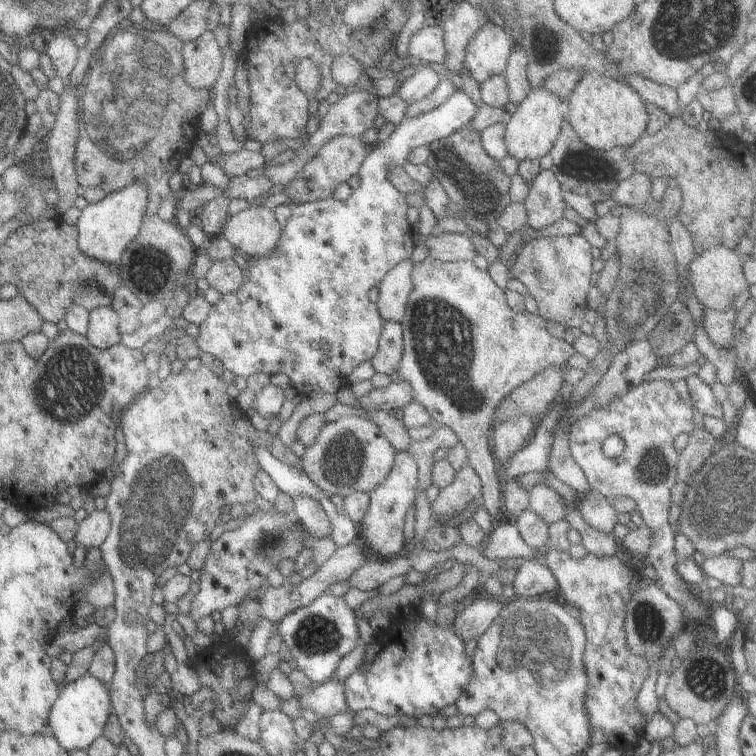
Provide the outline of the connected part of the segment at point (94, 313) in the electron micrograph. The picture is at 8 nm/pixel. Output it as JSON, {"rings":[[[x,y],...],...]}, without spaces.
{"rings":[[[98,307],[88,312],[88,324],[85,338],[91,346],[98,349],[109,348],[119,343],[117,330],[118,316],[110,307]]]}

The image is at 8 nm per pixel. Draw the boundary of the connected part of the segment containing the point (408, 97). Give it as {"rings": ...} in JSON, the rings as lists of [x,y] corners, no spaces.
{"rings":[[[421,64],[403,83],[398,84],[394,93],[397,98],[401,98],[407,104],[417,102],[427,96],[437,86],[440,79],[441,76],[435,70],[429,68],[427,64]]]}

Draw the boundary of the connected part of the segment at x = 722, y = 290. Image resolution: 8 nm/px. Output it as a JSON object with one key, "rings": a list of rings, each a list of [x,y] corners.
{"rings":[[[716,245],[693,257],[688,268],[688,281],[690,282],[692,293],[702,308],[723,311],[731,309],[733,300],[742,292],[748,289],[742,276],[741,264],[745,256],[737,254],[734,249]]]}

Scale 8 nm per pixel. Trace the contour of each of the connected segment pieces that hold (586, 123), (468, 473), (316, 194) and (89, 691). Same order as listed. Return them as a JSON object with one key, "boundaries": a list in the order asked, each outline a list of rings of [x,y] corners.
{"boundaries":[[[[584,73],[566,100],[568,109],[565,121],[585,146],[600,152],[615,147],[624,149],[631,146],[647,126],[647,111],[637,92],[611,77]]],[[[462,465],[455,471],[451,484],[439,489],[435,500],[430,503],[433,522],[441,525],[453,514],[461,512],[473,498],[480,496],[481,484],[475,471],[468,465]]],[[[335,135],[327,139],[303,168],[285,184],[283,192],[289,197],[290,203],[311,202],[317,199],[331,199],[332,192],[341,182],[346,182],[358,172],[361,161],[370,150],[358,136]]],[[[85,673],[73,682],[59,687],[57,698],[51,704],[47,714],[48,734],[57,740],[57,744],[63,750],[73,750],[73,748],[85,750],[102,734],[107,716],[111,713],[111,702],[105,690],[105,684],[101,684],[97,678]]]]}

